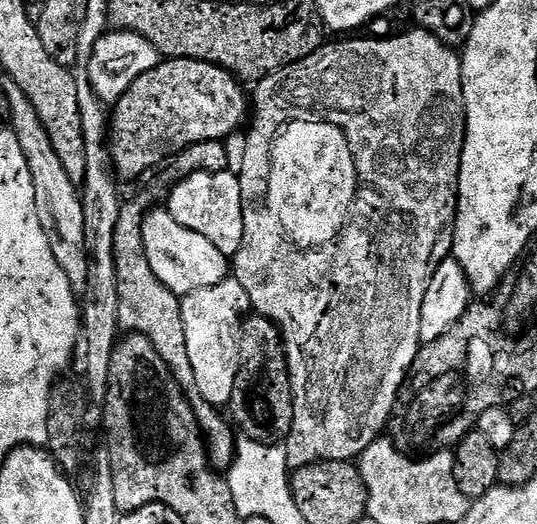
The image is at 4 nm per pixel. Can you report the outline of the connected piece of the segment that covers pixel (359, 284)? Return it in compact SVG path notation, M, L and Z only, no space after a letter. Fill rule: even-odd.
M418 27L412 28L412 33L403 33L400 37L395 37L392 41L347 41L351 39L335 39L331 45L331 49L328 47L320 47L315 52L310 53L305 59L301 59L297 63L292 65L286 65L280 69L275 69L267 77L260 79L254 86L255 97L253 93L253 116L249 121L249 128L246 130L245 139L247 140L247 146L243 149L243 166L237 169L237 176L241 183L241 199L243 200L243 242L241 247L233 258L233 277L241 283L241 287L245 287L245 291L249 295L251 300L251 309L254 310L258 316L268 317L274 325L280 331L283 338L283 350L287 352L287 366L289 367L289 375L291 376L291 390L295 398L293 399L293 427L291 428L291 434L287 436L285 442L285 448L287 450L287 459L292 470L304 469L307 465L315 465L319 461L351 461L357 459L364 453L374 441L380 440L381 434L379 432L388 428L391 412L395 409L395 398L399 396L400 389L403 388L404 381L407 380L410 372L411 365L415 362L416 357L419 355L421 348L421 342L419 336L421 335L421 303L425 303L425 291L429 291L429 283L433 283L433 275L437 275L437 267L441 267L443 261L448 260L453 253L453 239L455 238L455 220L459 214L459 172L461 171L461 155L463 154L463 144L465 143L465 135L467 134L467 108L465 107L465 95L463 94L463 58L452 46L446 45L441 39L437 39L433 34L427 32L425 29ZM319 107L327 107L327 111L339 111L339 119L345 127L345 131L349 133L349 139L351 139L351 145L353 145L353 151L355 151L355 157L357 157L357 165L359 165L359 171L361 171L361 177L365 181L365 187L369 187L367 193L361 193L355 207L353 207L353 213L349 217L327 217L329 213L329 195L331 195L331 179L333 179L333 173L331 171L335 165L329 165L325 163L325 159L317 159L317 155L303 155L303 153L295 153L293 151L289 153L289 149L285 149L281 143L283 143L283 137L271 137L271 119L267 117L275 117L275 111L325 111L325 109L319 109ZM251 129L269 129L269 133L254 133Z

